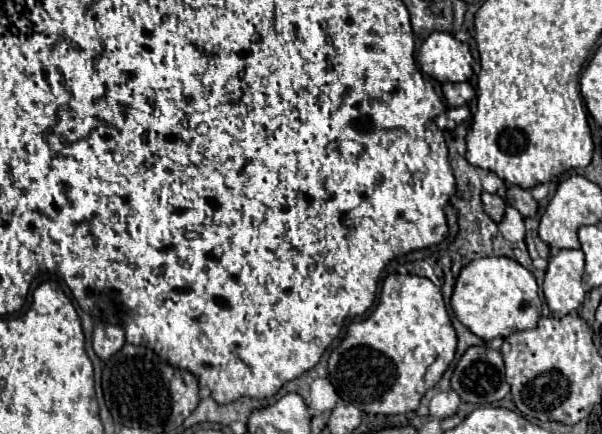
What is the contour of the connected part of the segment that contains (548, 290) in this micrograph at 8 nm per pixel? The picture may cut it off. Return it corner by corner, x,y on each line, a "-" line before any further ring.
558,250
556,254
552,254
546,268
542,290
554,318
562,318
582,306
586,296
582,274
584,274
582,250

